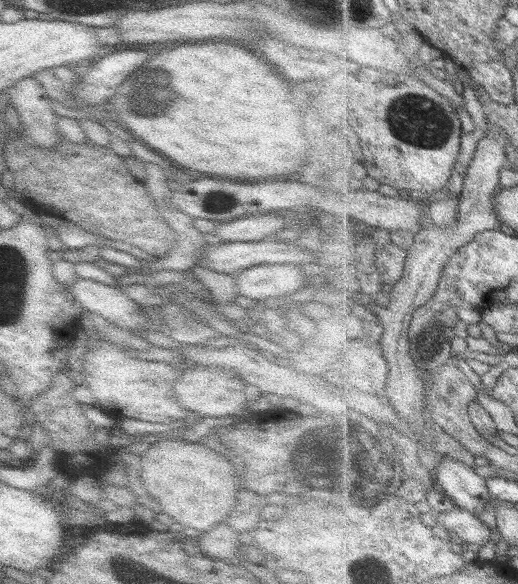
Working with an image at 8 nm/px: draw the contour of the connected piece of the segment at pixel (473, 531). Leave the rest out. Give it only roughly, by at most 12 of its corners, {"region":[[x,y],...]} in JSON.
{"region":[[456,506],[436,514],[455,539],[489,545],[493,531],[474,513]]}

